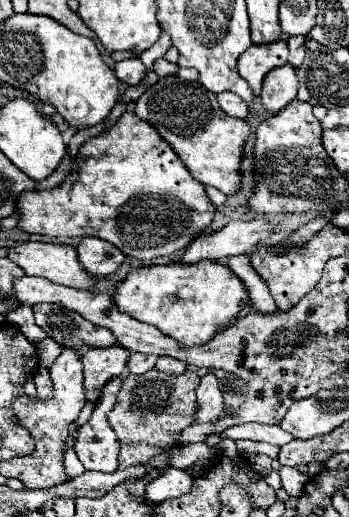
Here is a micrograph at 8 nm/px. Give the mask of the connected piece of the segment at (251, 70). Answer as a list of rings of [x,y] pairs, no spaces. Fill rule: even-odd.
[[[277,39],[277,41],[269,43],[269,45],[255,45],[253,43],[237,61],[239,75],[249,83],[253,93],[259,95],[263,77],[271,69],[285,65],[287,55],[289,55],[287,39]]]

